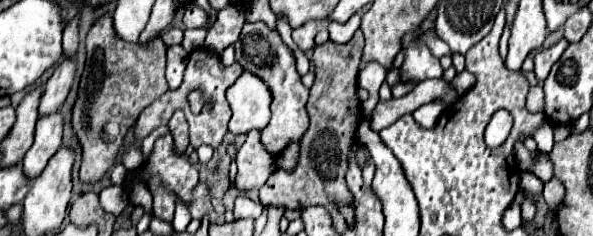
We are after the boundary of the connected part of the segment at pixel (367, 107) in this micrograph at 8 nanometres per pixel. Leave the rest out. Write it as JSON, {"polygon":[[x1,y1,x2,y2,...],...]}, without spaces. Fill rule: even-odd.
{"polygon":[[371,61,366,64,365,68,359,74,359,87,363,87,363,89,369,91,369,99,362,104,363,113,368,120,379,101,379,89,385,80,387,72,378,62]]}

